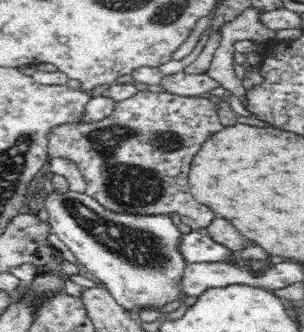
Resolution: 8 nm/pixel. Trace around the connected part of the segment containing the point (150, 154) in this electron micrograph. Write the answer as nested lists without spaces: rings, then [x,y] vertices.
[[[137,92],[113,104],[108,118],[83,126],[60,126],[49,136],[48,152],[53,157],[65,157],[76,163],[87,182],[84,194],[95,199],[103,208],[115,214],[137,217],[177,216],[193,231],[207,228],[215,212],[197,204],[188,182],[189,164],[193,154],[207,136],[219,132],[223,126],[218,118],[215,103],[203,96],[184,97],[165,92]]]

